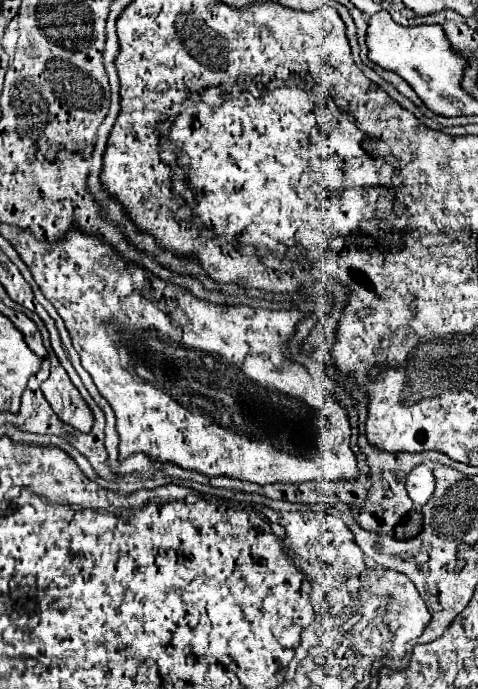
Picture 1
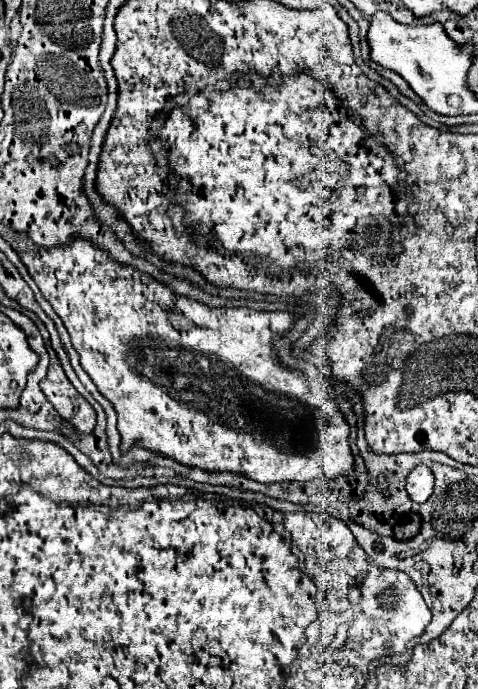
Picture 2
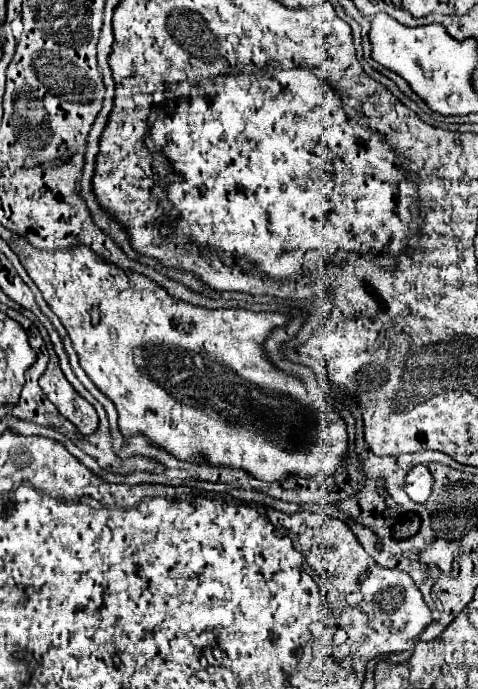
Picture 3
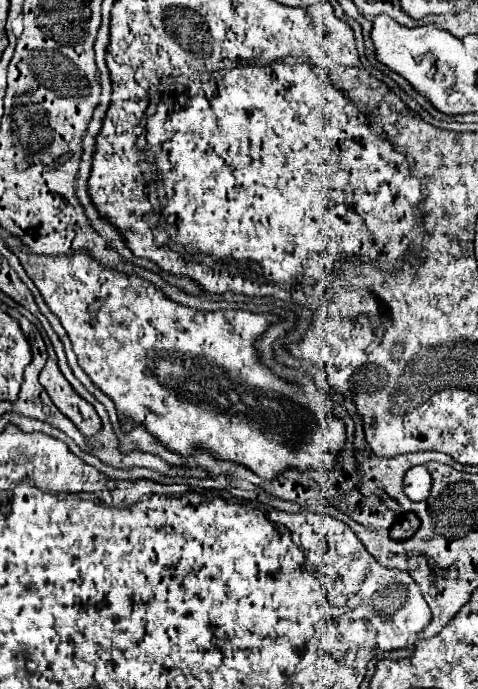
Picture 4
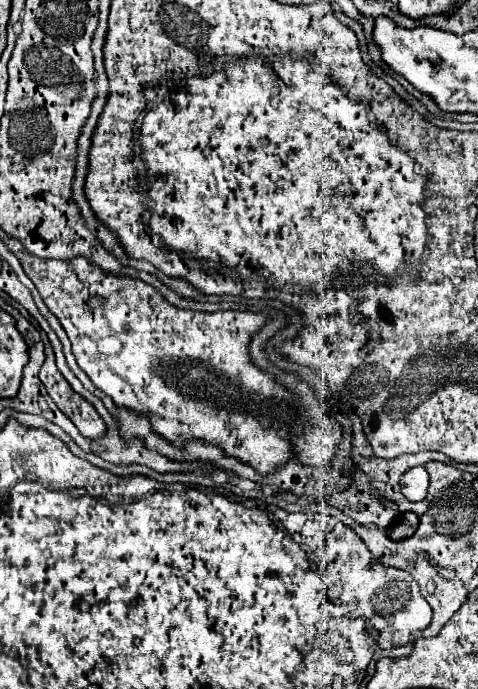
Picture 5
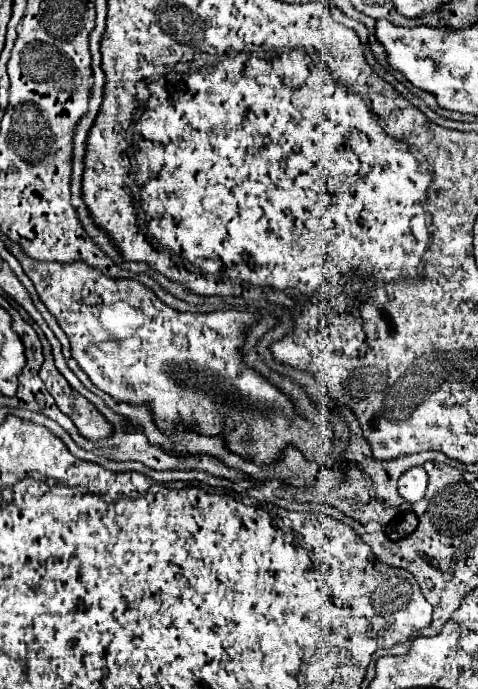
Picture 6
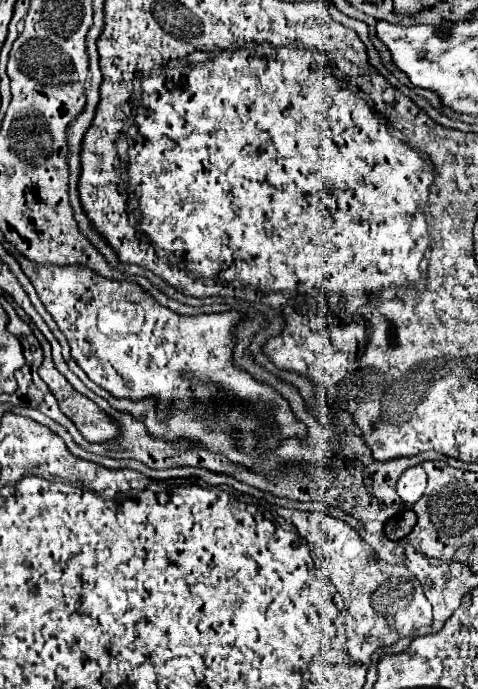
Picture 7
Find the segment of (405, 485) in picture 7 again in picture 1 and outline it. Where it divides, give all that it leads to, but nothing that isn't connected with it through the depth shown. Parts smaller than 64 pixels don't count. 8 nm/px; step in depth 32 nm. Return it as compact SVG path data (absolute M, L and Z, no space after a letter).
M420 464L408 474L406 490L408 490L412 502L422 506L430 500L430 496L434 492L434 484L436 484L436 478L434 478L432 470L426 464Z

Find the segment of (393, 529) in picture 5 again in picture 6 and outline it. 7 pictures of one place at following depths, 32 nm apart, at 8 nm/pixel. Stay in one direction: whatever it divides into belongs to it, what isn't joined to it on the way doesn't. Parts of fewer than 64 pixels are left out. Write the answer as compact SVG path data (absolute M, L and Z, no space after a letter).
M404 512L400 516L396 516L388 526L386 526L386 536L390 540L400 540L406 538L412 530L416 530L418 526L418 518L414 512Z

